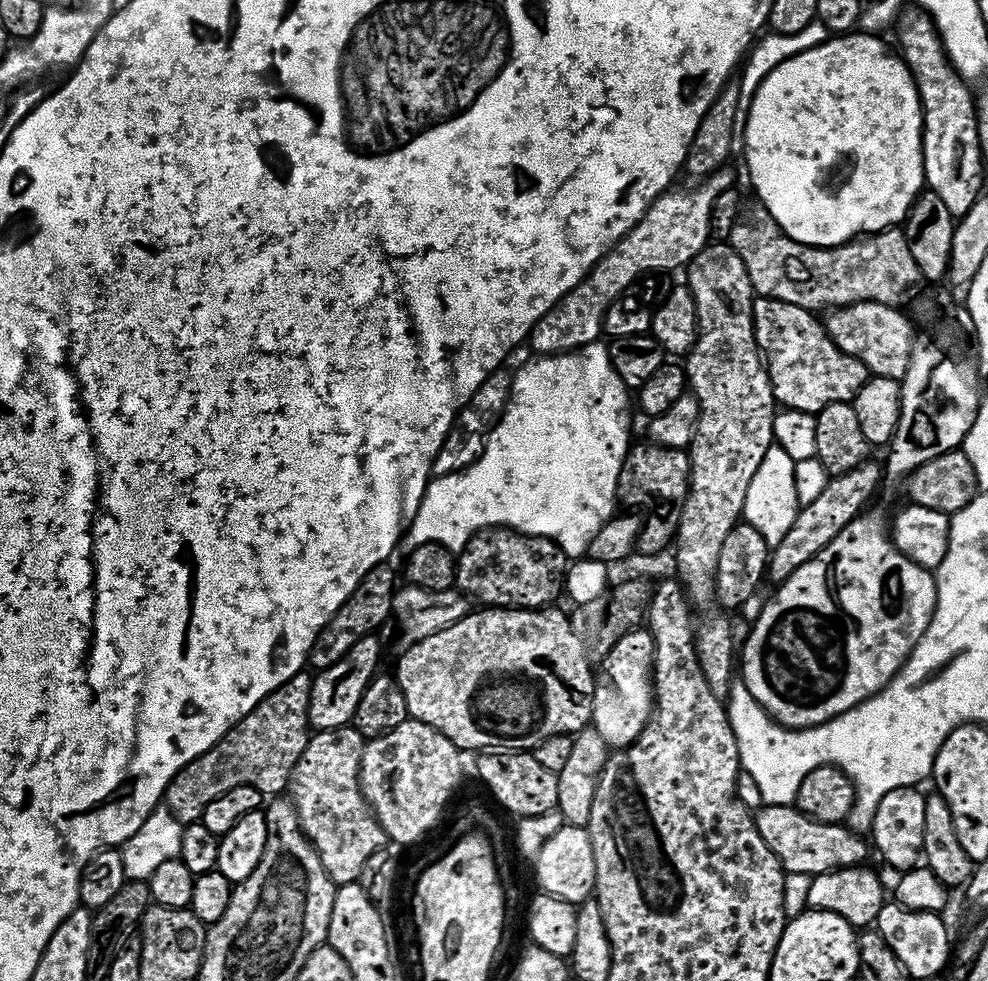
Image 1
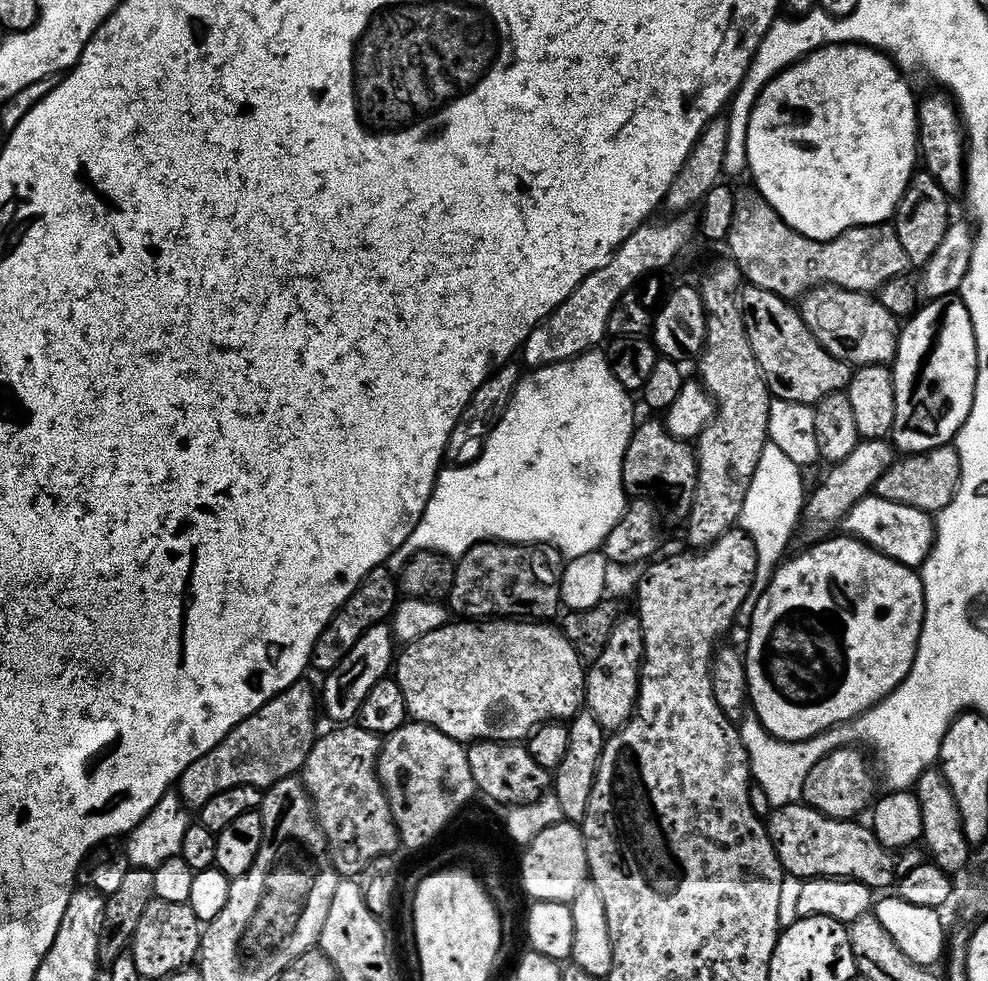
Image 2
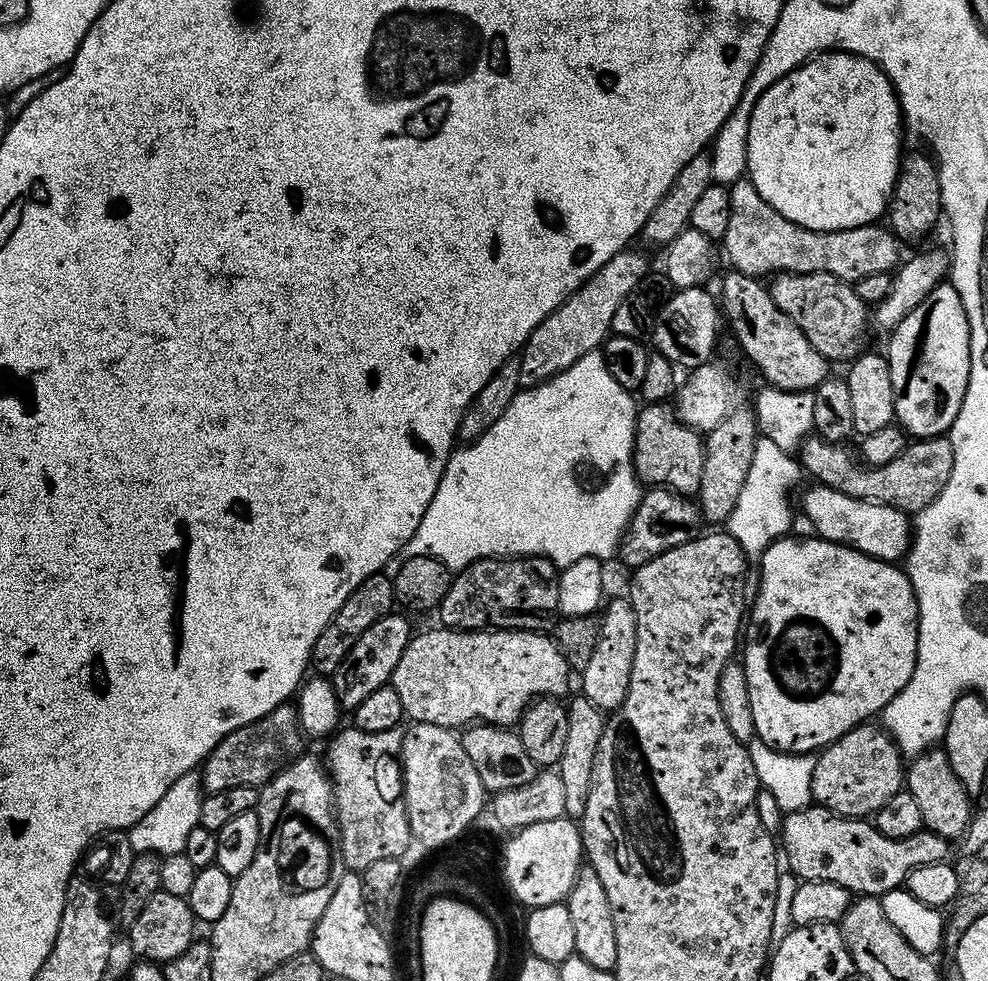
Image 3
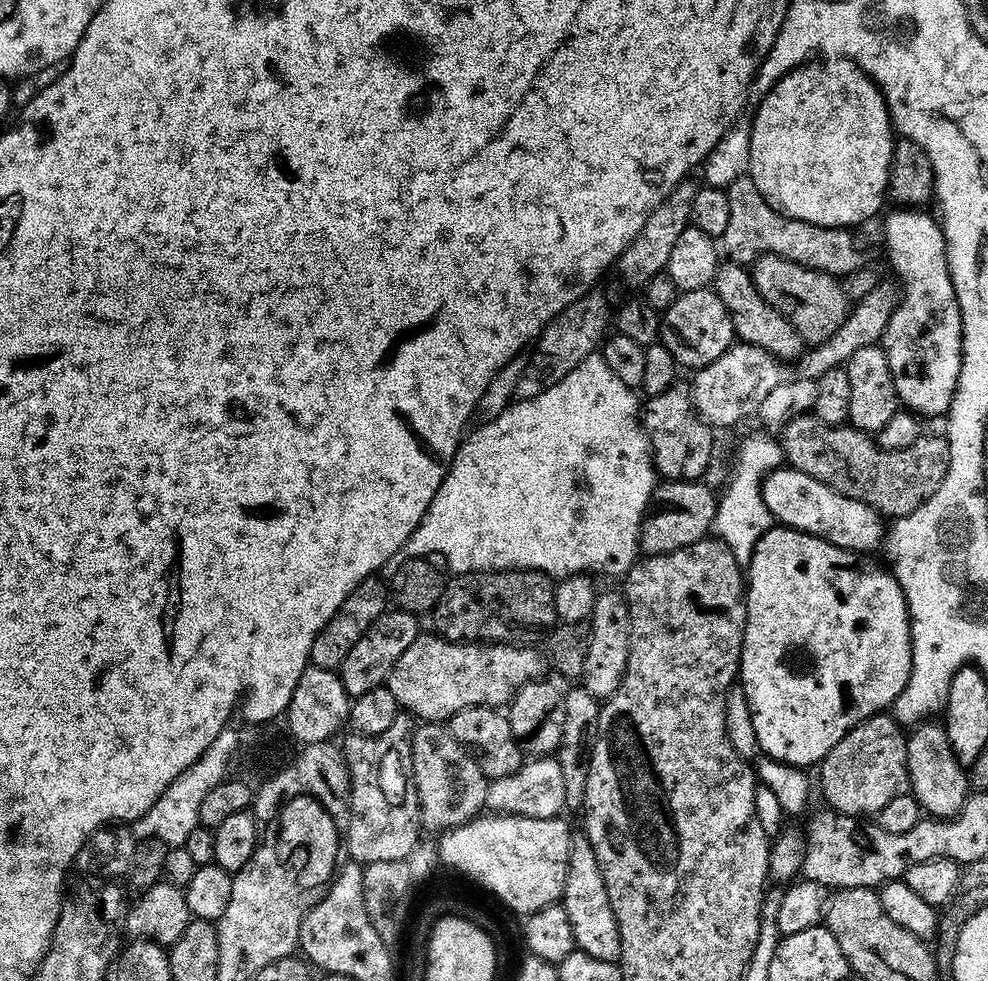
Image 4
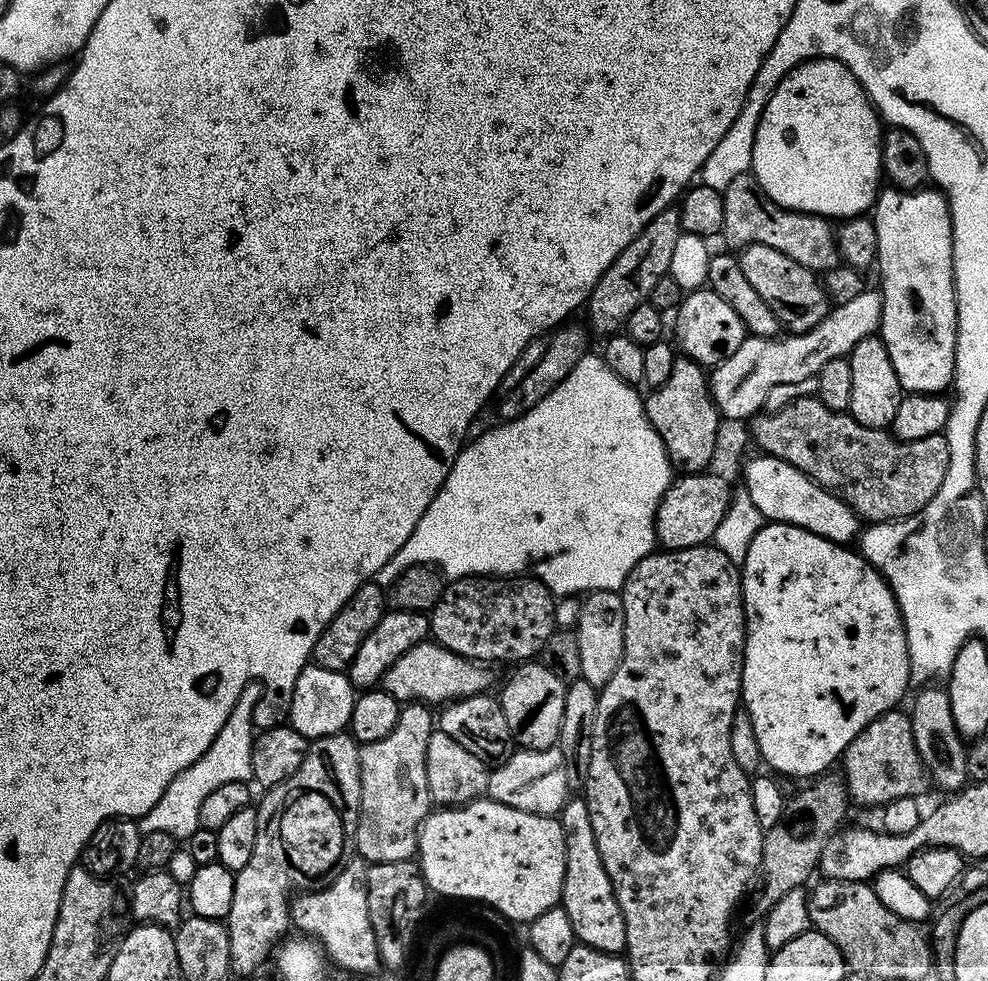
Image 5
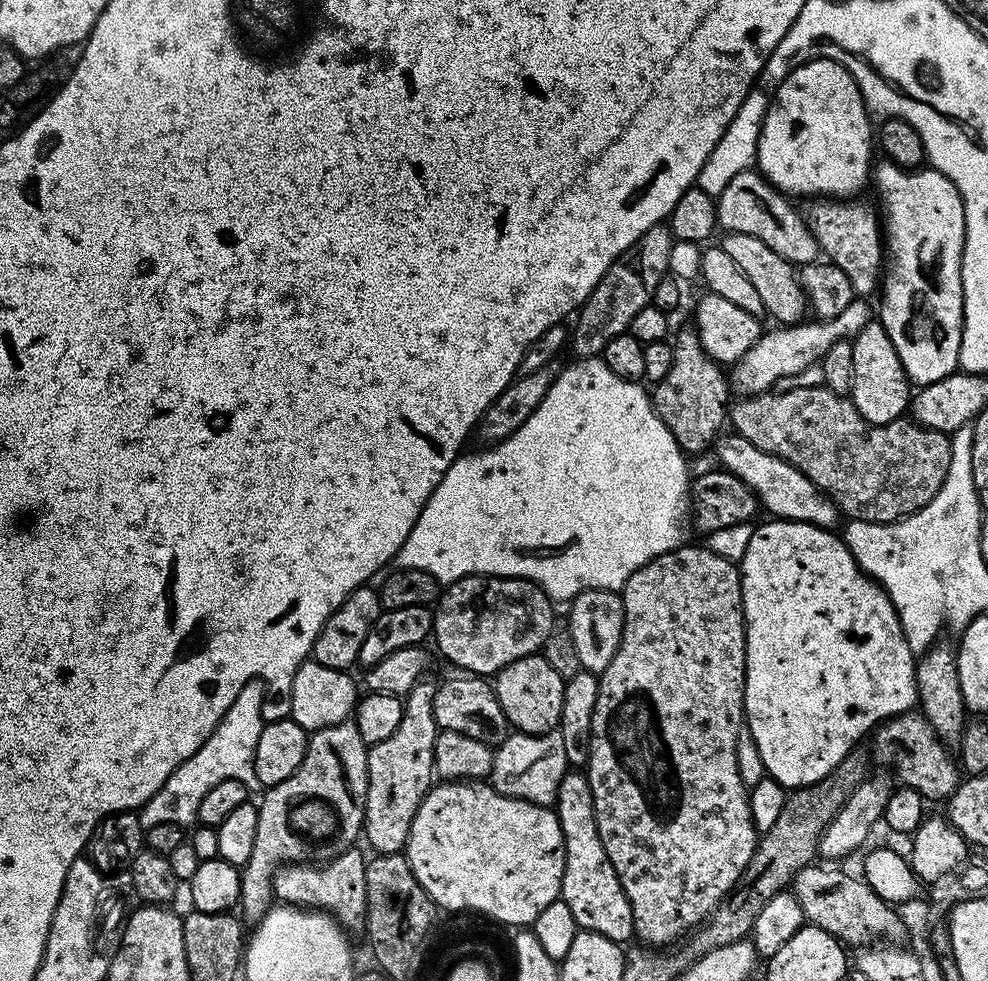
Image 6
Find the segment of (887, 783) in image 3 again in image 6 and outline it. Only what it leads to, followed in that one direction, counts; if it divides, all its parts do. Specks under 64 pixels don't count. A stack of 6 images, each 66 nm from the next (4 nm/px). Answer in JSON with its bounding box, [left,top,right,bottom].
[874,711,962,801]

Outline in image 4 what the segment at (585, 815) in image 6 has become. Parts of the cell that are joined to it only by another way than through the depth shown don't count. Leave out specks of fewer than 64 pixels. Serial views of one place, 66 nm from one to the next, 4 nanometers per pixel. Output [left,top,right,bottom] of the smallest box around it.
[562,834,622,963]

